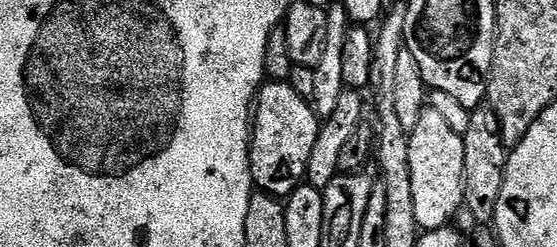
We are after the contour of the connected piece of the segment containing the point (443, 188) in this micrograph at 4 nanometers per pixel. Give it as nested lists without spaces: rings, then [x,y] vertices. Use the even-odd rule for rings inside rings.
[[[434,108],[420,115],[420,123],[409,130],[408,163],[412,163],[412,200],[416,206],[419,230],[445,229],[451,224],[450,216],[464,205],[464,143],[462,135],[452,131],[446,119]]]

